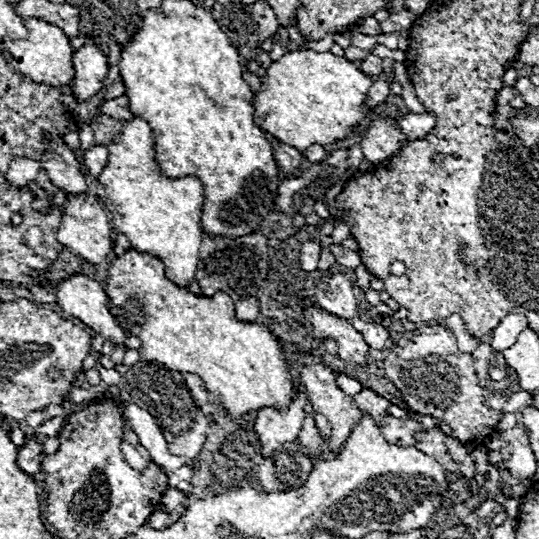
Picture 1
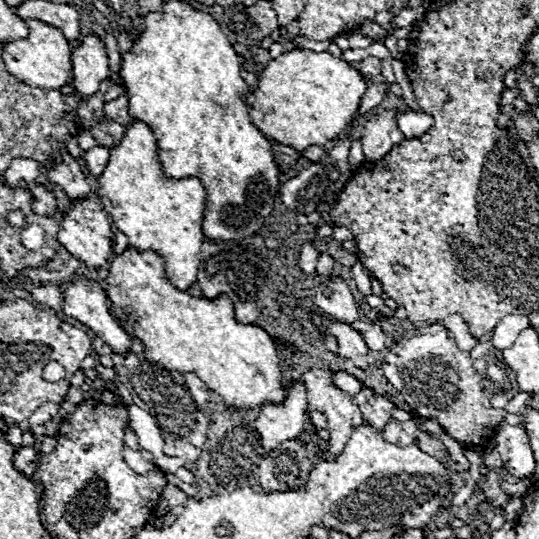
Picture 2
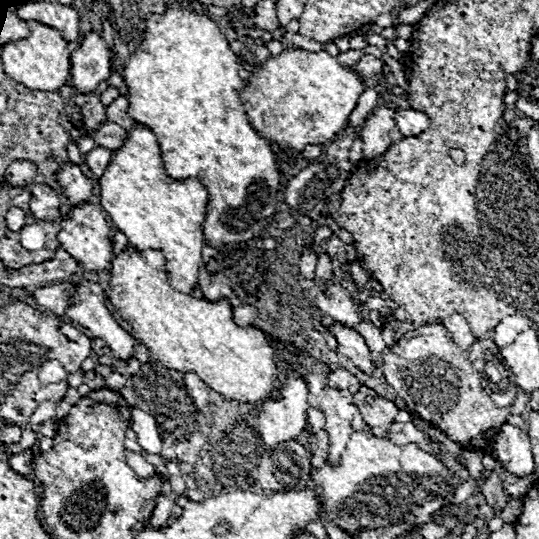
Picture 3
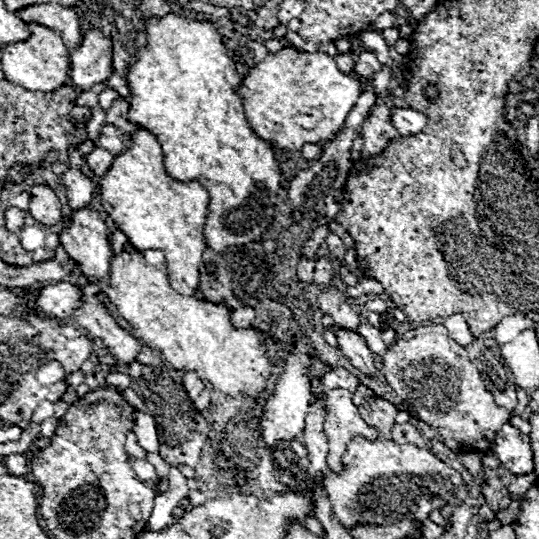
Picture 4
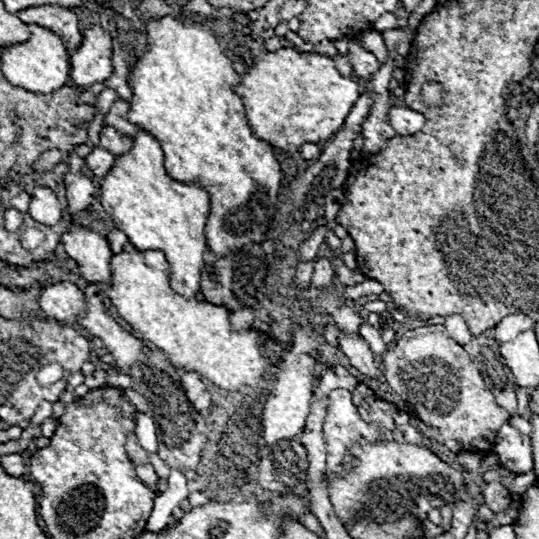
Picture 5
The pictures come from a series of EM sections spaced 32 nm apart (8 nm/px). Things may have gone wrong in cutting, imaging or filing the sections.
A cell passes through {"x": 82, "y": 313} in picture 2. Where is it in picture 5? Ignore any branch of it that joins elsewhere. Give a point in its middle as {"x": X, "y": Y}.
{"x": 129, "y": 353}

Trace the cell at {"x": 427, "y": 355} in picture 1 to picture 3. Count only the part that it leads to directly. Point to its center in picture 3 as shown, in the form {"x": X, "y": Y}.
{"x": 425, "y": 367}

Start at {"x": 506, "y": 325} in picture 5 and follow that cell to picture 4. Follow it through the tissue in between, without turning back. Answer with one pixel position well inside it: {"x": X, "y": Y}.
{"x": 510, "y": 328}

